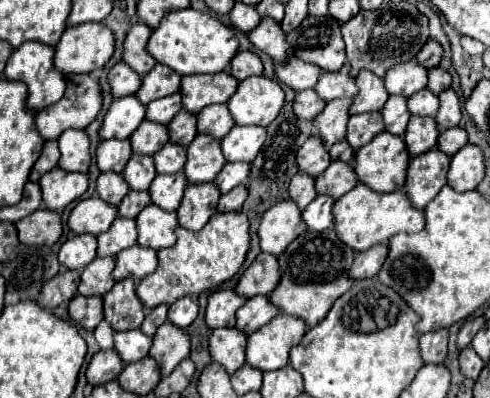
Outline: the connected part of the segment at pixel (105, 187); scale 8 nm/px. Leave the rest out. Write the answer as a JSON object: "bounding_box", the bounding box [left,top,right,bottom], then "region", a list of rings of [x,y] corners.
{"bounding_box":[97,172,131,206],"region":[[[103,172],[97,180],[97,194],[105,202],[111,202],[113,206],[119,206],[119,202],[127,196],[131,188],[127,186],[125,178],[115,172]]]}

